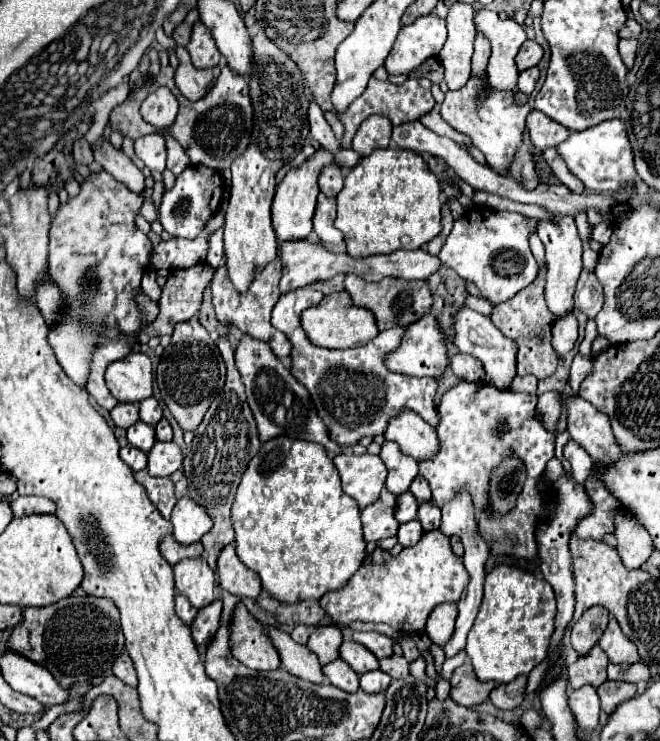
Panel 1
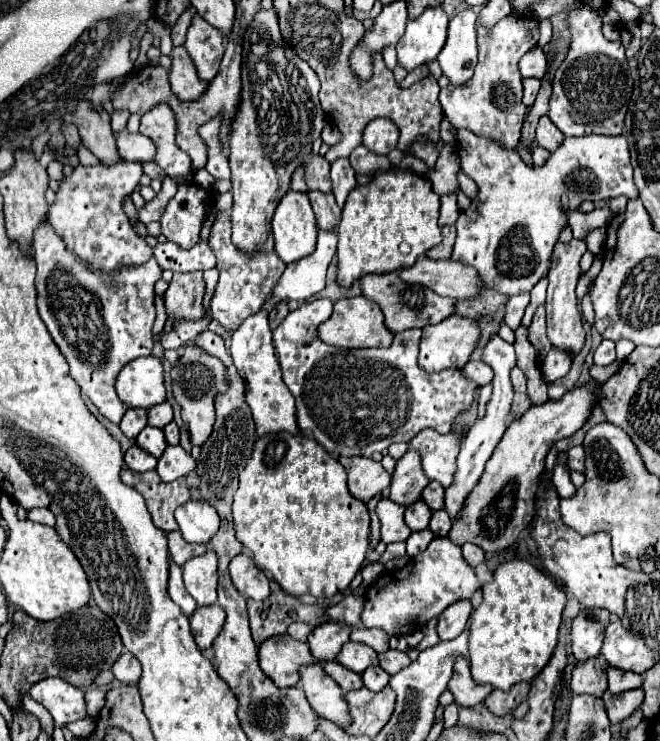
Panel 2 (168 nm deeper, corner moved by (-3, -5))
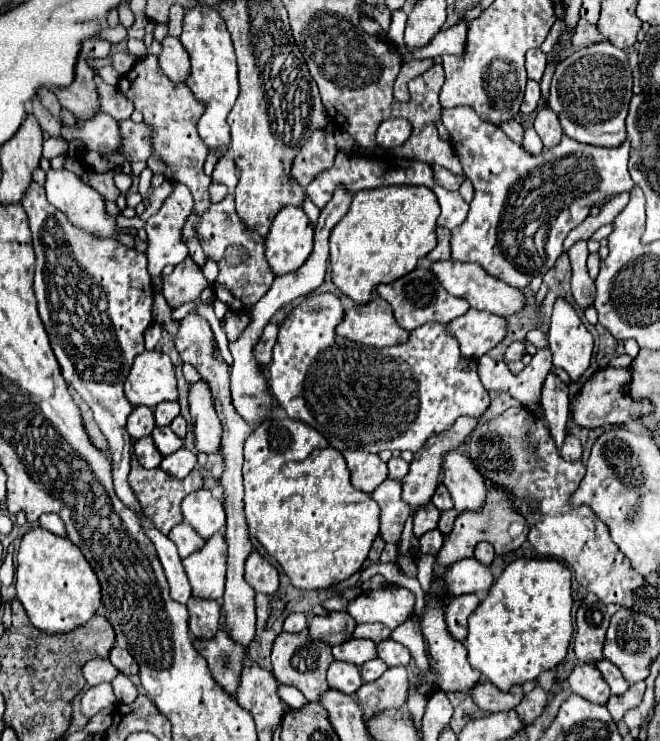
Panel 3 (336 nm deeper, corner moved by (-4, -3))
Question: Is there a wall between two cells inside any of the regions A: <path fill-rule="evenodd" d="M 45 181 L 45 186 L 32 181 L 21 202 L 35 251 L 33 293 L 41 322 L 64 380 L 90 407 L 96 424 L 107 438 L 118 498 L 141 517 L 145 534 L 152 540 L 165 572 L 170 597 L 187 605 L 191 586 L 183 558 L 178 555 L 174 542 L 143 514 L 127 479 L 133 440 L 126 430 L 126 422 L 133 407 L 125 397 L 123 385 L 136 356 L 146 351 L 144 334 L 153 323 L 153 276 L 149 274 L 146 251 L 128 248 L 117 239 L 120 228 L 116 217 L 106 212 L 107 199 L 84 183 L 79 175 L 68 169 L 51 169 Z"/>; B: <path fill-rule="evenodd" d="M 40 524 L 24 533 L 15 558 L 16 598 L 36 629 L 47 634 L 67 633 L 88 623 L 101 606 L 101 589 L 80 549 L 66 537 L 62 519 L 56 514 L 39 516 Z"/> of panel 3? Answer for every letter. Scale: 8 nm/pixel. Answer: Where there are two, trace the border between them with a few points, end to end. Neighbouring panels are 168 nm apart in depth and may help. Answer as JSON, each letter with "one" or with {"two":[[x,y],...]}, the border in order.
{"A":{"two":[[43,186],[46,198],[73,224],[87,233],[116,239]]},"B":{"two":[[38,525],[52,532],[65,537]]}}

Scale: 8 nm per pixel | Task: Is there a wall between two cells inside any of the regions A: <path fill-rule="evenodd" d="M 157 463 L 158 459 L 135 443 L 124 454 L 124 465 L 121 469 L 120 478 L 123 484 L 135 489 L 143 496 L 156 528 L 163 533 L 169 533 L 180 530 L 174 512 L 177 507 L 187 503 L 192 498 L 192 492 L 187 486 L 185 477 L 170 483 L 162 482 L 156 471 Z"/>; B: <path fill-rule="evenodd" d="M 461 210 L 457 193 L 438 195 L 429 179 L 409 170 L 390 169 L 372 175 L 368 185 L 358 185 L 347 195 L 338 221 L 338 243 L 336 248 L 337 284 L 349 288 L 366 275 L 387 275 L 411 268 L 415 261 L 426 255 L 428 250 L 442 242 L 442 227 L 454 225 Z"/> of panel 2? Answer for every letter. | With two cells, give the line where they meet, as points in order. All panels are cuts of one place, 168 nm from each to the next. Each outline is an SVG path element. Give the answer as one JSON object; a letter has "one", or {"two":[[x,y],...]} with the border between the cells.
{"A":{"two":[[124,465],[138,472],[155,469]]},"B":{"two":[[440,195],[437,222],[441,227]]}}

